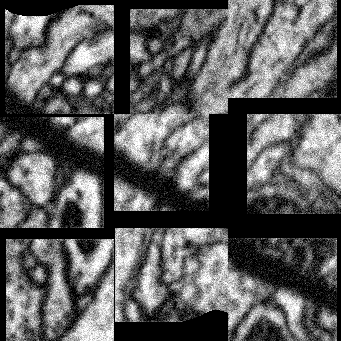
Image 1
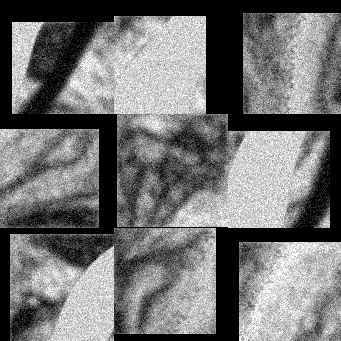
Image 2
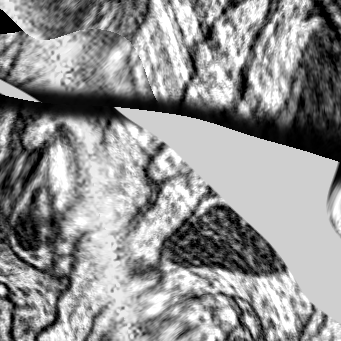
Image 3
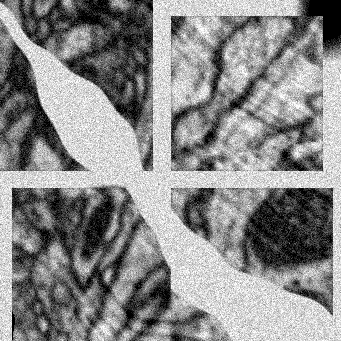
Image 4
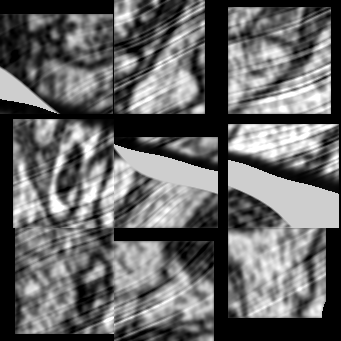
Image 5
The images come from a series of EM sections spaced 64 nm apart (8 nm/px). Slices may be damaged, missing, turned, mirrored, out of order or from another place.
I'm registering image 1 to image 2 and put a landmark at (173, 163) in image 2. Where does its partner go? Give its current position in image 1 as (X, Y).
(74, 99)

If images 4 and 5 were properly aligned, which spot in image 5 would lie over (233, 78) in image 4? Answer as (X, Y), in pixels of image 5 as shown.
(237, 87)

